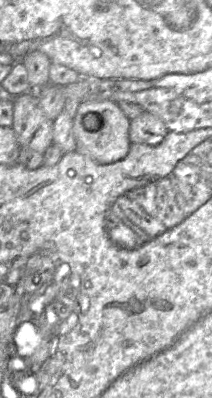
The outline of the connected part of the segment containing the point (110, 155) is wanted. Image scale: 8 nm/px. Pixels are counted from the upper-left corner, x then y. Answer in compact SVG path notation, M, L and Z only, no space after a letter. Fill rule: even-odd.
M84 101L73 117L73 132L77 149L99 164L109 164L125 158L130 150L130 120L114 101Z

